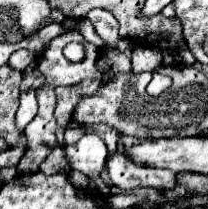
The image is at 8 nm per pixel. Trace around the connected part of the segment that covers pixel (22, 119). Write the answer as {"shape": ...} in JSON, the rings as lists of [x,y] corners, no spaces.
{"shape":[[[26,89],[24,93],[20,93],[20,107],[16,113],[18,119],[18,127],[24,129],[36,115],[38,111],[38,101],[36,101],[36,91],[34,89]]]}

